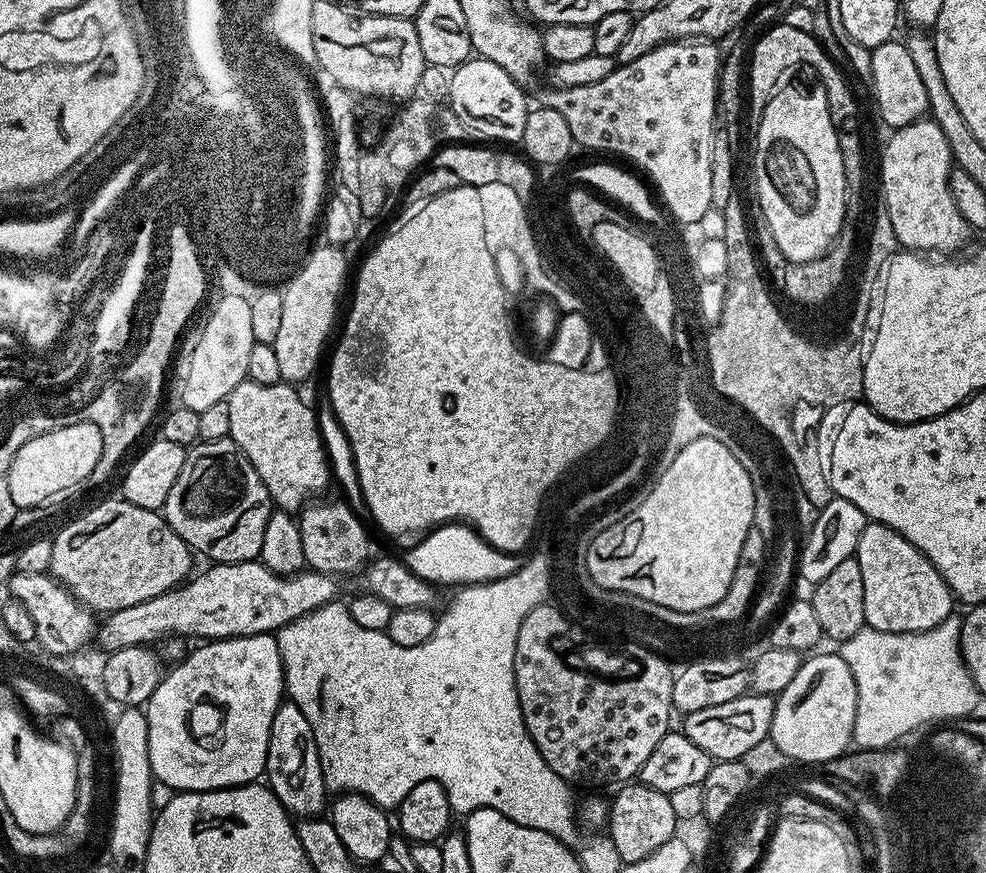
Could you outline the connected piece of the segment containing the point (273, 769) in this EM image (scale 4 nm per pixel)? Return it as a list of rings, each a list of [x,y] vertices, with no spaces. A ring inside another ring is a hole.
[[[282,702],[274,714],[274,722],[270,722],[270,742],[266,750],[266,766],[264,767],[267,787],[282,802],[282,806],[289,814],[295,814],[300,818],[320,818],[326,812],[326,789],[324,775],[318,758],[318,746],[314,742],[314,730],[310,730],[310,721],[306,714],[298,710],[298,706],[291,702]]]

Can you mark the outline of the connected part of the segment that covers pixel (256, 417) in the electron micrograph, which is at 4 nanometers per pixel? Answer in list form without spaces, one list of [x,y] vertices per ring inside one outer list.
[[[245,378],[238,386],[234,386],[226,403],[230,410],[228,436],[242,450],[250,466],[258,470],[258,478],[262,478],[273,505],[281,512],[296,514],[321,495],[319,492],[327,486],[328,480],[330,482],[330,465],[325,453],[324,440],[320,435],[317,413],[292,388],[295,387],[288,382],[260,385],[252,379]]]

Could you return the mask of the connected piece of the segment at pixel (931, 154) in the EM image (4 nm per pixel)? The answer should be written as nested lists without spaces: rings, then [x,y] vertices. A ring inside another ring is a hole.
[[[921,118],[895,129],[880,156],[880,184],[884,187],[883,211],[890,214],[897,245],[917,254],[952,254],[968,240],[966,218],[954,206],[948,179],[954,167],[952,151],[936,121]]]

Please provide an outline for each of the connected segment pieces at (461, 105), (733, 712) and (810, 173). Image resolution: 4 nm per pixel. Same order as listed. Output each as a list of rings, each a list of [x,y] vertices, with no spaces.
[[[469,58],[451,73],[452,81],[448,84],[448,100],[451,112],[457,116],[469,133],[477,132],[485,136],[488,142],[518,142],[522,138],[522,130],[526,130],[526,118],[530,111],[530,103],[524,97],[525,89],[502,70],[502,66],[494,66],[494,62]]]
[[[745,694],[722,706],[706,706],[706,710],[694,710],[683,717],[682,731],[694,746],[702,746],[713,761],[743,761],[748,750],[770,736],[776,701],[768,694]]]
[[[815,78],[796,80],[793,84],[781,83],[773,92],[771,98],[768,99],[768,105],[764,107],[764,112],[759,116],[757,124],[760,125],[756,128],[756,180],[754,179],[754,187],[756,196],[760,199],[762,214],[770,226],[770,234],[774,234],[774,242],[778,242],[778,250],[782,250],[785,261],[788,264],[810,262],[814,258],[824,255],[836,243],[840,233],[845,231],[844,211],[847,210],[848,199],[850,199],[848,183],[844,177],[844,155],[838,146],[838,134],[834,130],[834,122],[830,118],[830,110],[826,102],[826,90],[821,86],[820,81]]]

